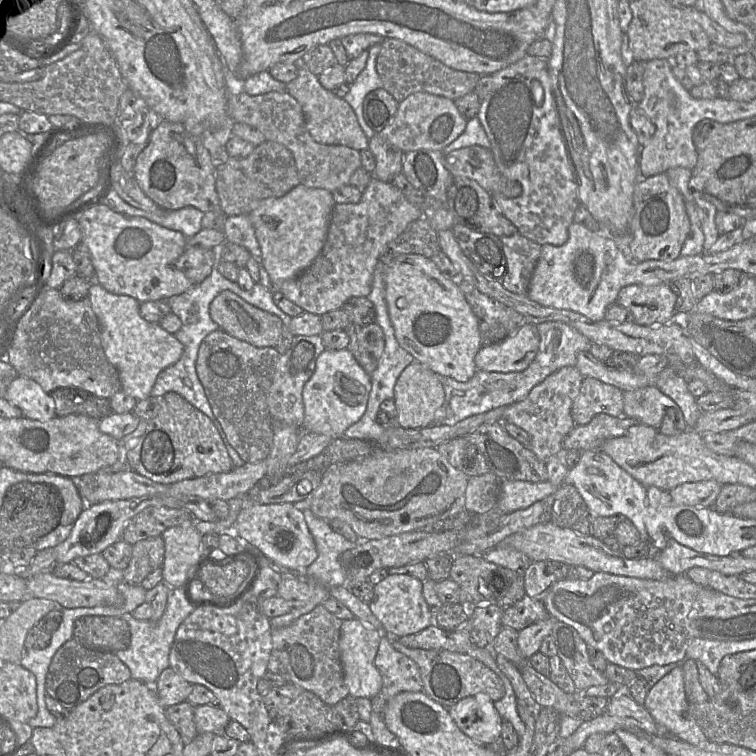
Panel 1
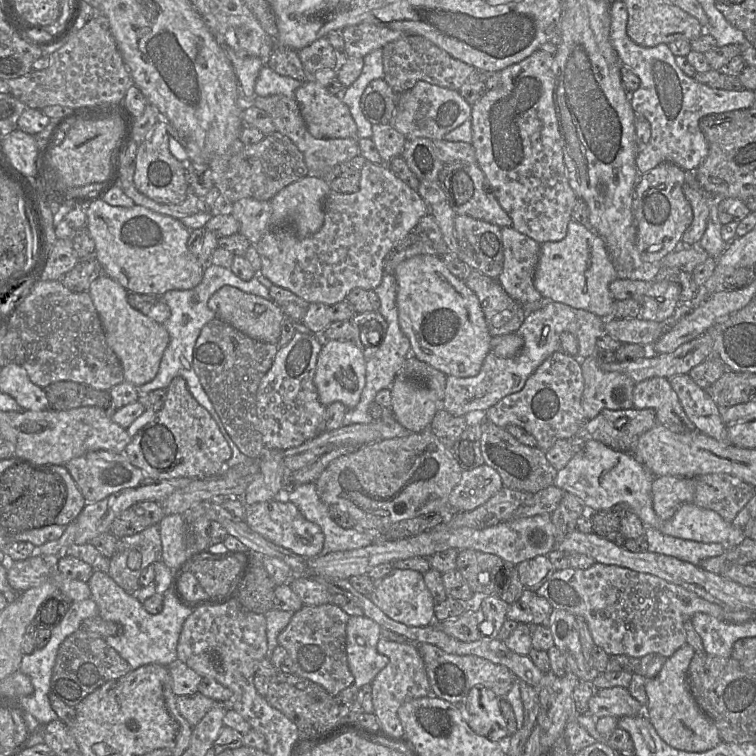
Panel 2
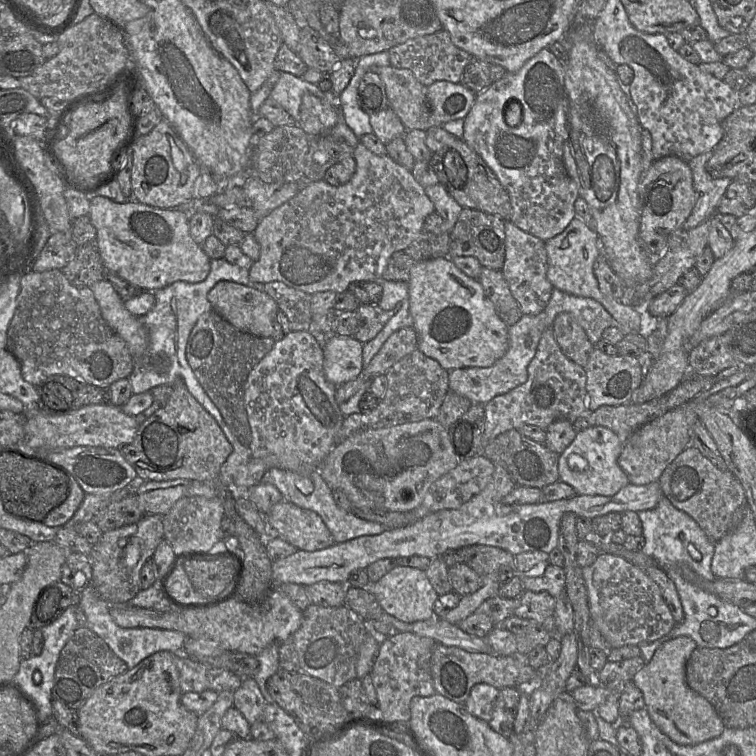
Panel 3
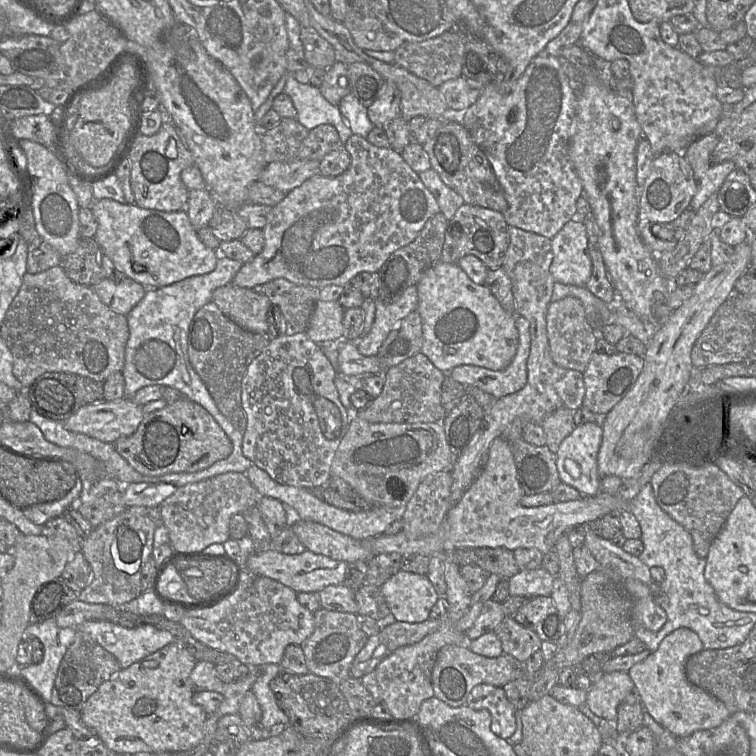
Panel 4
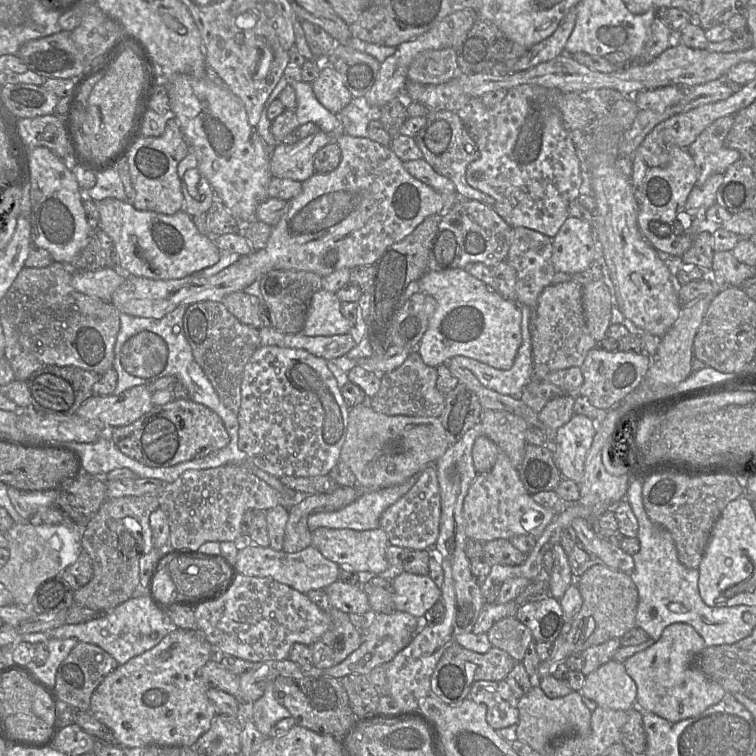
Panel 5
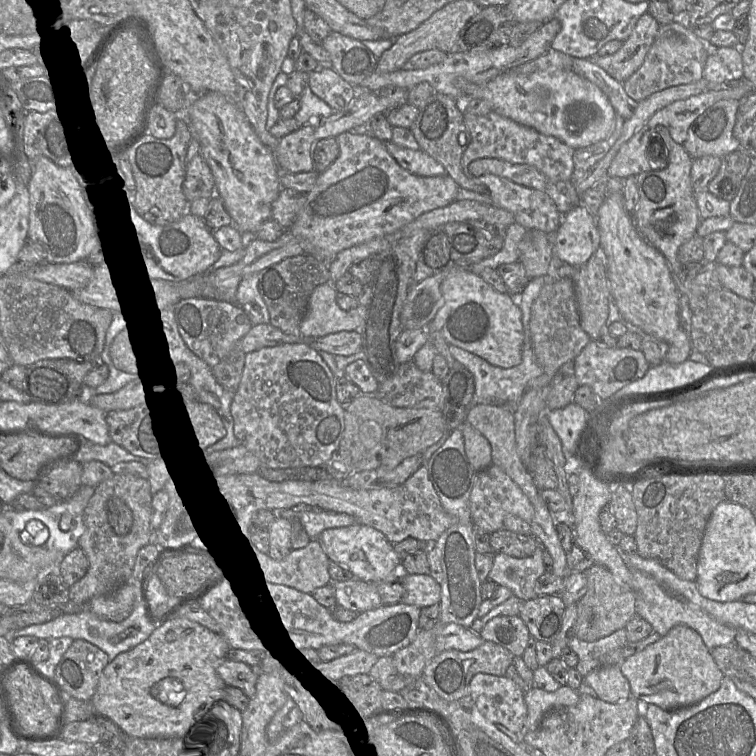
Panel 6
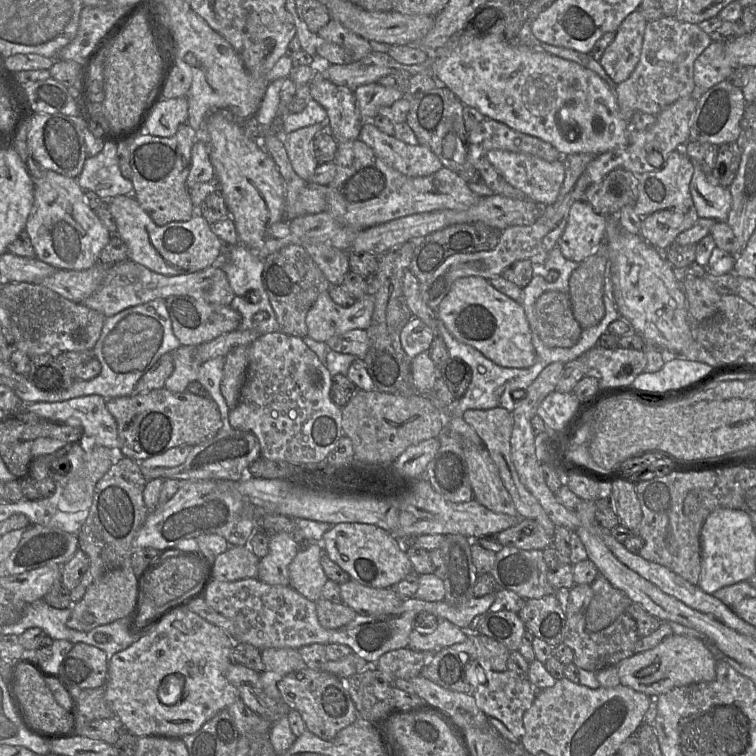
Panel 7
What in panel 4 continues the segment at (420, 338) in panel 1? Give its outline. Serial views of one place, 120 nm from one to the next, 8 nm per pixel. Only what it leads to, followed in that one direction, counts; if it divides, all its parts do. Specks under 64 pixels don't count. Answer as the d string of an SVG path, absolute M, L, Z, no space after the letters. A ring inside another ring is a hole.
M438 261L425 270L416 284L417 311L422 320L421 352L439 370L449 373L459 365L475 365L491 370L503 370L512 362L519 344L516 314L508 313L485 284L474 283L458 266Z

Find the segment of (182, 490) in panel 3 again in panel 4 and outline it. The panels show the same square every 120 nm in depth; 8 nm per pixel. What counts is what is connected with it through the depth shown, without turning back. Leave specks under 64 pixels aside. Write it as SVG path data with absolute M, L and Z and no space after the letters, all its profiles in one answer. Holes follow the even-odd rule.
M138 482L123 485L122 494L127 507L159 507L177 488L172 483Z

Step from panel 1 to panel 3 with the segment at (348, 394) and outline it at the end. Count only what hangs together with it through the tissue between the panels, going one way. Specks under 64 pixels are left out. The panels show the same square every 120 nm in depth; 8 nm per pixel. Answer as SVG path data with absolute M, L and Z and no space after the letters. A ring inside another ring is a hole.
M329 335L323 347L326 379L339 386L359 376L363 366L363 344L353 336Z

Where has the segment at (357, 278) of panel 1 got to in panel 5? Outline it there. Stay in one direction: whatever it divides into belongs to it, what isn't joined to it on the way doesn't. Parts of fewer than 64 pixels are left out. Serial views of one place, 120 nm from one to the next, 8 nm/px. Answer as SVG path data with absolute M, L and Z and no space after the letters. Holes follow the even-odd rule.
M347 133L338 136L337 144L341 149L339 166L328 173L315 172L302 182L300 194L289 201L286 213L272 227L265 248L241 256L238 262L210 277L193 273L181 279L154 280L126 275L125 282L114 292L110 303L121 313L130 316L161 319L180 305L189 306L202 301L221 302L225 296L244 291L272 270L308 271L325 277L342 268L373 265L389 246L403 240L428 216L442 211L441 195L413 177L390 146Z

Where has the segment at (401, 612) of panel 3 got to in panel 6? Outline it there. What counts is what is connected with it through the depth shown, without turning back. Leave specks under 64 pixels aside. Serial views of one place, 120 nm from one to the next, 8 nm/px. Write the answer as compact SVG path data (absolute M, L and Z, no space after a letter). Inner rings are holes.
M430 574L404 575L401 578L404 595L401 602L416 606L419 609L439 605L441 600L441 585Z

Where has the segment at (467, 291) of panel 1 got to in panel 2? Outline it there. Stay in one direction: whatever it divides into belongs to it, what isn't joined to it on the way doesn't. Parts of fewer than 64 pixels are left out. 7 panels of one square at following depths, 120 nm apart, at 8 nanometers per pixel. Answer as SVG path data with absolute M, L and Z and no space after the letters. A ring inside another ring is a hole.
M472 270L464 283L478 298L493 338L518 331L526 317L525 311L507 294L498 279Z

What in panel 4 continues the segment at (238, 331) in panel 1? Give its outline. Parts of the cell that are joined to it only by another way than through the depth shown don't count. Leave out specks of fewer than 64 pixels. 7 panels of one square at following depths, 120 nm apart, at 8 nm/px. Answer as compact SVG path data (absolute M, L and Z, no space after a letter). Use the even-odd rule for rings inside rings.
M227 284L213 292L212 301L244 330L260 334L268 332L267 314L272 303L265 294Z

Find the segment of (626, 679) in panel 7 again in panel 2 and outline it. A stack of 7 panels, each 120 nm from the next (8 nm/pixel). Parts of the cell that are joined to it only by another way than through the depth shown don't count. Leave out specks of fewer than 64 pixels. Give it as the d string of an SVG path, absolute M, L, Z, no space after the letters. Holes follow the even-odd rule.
M685 644L668 657L660 672L645 682L648 696L645 715L658 735L671 747L686 752L705 752L722 741L715 724L700 709L687 683L687 672L695 650Z

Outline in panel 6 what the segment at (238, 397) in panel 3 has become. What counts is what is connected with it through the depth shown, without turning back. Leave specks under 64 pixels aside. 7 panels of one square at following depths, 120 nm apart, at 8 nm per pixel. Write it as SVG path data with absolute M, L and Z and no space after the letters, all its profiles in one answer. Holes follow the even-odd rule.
M205 298L182 299L174 304L175 320L180 335L190 350L210 367L217 382L227 391L235 394L241 381L246 354L239 349L239 341L253 327L245 311L235 302L217 301Z

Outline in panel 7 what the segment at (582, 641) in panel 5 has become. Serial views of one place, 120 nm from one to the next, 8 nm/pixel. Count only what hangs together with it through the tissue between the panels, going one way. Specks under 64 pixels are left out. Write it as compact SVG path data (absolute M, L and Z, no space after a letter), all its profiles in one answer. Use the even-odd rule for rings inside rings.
M600 573L591 588L593 597L586 609L586 628L590 632L598 632L625 613L631 601Z

